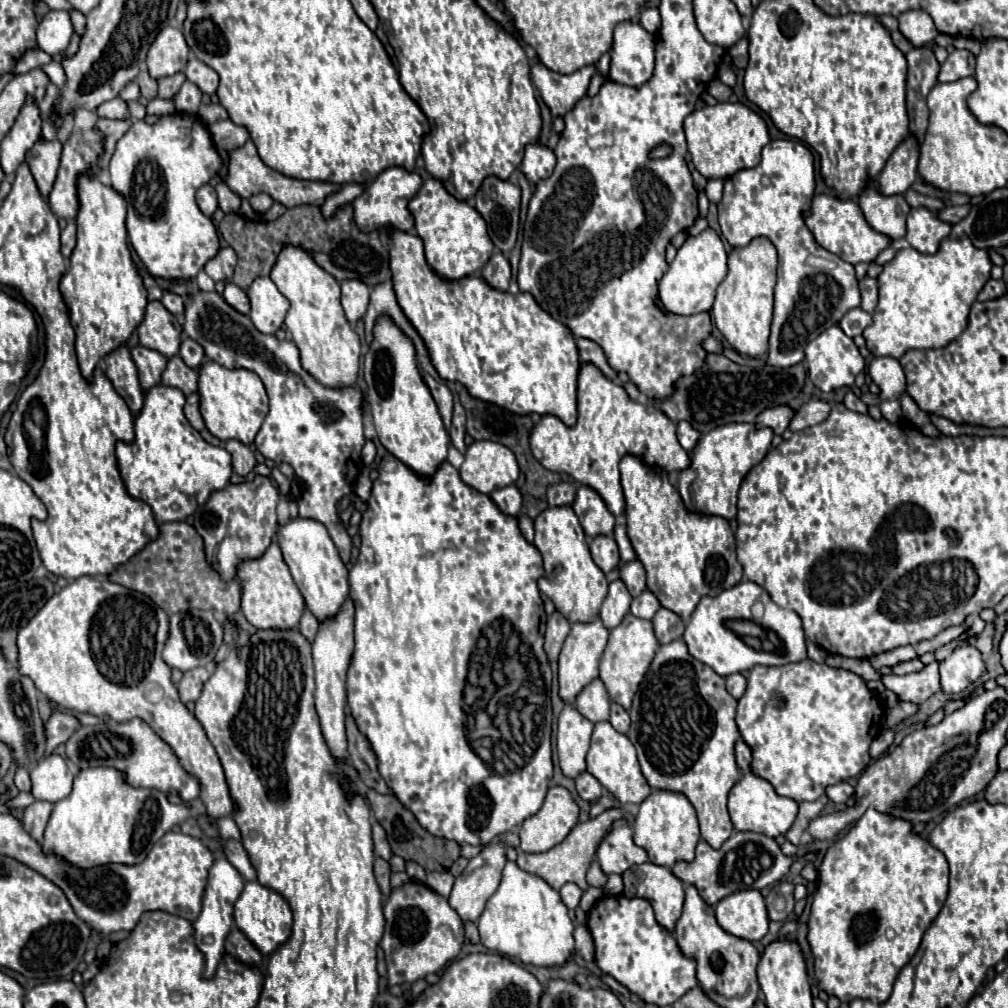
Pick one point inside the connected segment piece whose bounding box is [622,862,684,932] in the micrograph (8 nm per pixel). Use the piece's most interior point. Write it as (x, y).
(658, 885)

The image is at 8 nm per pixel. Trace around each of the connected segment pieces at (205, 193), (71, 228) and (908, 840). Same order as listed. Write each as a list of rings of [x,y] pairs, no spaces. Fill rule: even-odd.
[[[204,184],[200,186],[200,190],[196,192],[196,202],[200,210],[208,217],[214,214],[214,210],[218,208],[218,202],[216,202],[216,190],[210,186],[210,184]]]
[[[70,220],[68,226],[62,230],[62,256],[70,258],[74,246],[76,246],[76,222]]]
[[[868,808],[846,836],[826,850],[818,866],[818,888],[808,918],[808,944],[814,956],[818,988],[828,996],[836,996],[840,1002],[852,1002],[856,998],[876,1004],[886,1002],[898,972],[916,954],[924,932],[938,916],[948,896],[948,874],[950,870],[944,854],[940,854],[928,838],[914,834],[912,822]]]

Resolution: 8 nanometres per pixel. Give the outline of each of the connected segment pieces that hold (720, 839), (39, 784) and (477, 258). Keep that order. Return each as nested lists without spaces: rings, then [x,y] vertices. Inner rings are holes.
[[[674,640],[660,646],[660,650],[656,652],[630,708],[632,724],[626,736],[638,752],[642,774],[648,786],[652,790],[684,794],[698,814],[702,840],[708,842],[712,848],[720,848],[734,834],[734,826],[726,808],[726,798],[732,786],[740,780],[740,770],[734,760],[734,744],[740,738],[734,720],[736,706],[738,702],[728,694],[724,678],[718,676],[710,666],[704,666],[702,662],[692,658],[682,640]]]
[[[50,754],[30,770],[32,794],[36,800],[58,802],[72,792],[74,774],[62,756]]]
[[[426,180],[410,200],[408,210],[414,216],[414,230],[424,242],[426,262],[440,278],[460,280],[472,276],[492,256],[494,246],[488,238],[482,216],[468,202],[458,202],[454,196],[450,196],[438,180]]]

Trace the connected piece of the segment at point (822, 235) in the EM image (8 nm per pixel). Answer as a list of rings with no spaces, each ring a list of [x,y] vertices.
[[[826,194],[814,196],[810,214],[804,218],[804,222],[806,222],[808,230],[814,234],[814,240],[822,248],[826,248],[828,252],[840,256],[842,260],[846,260],[850,264],[874,262],[876,256],[890,244],[888,236],[884,236],[868,226],[860,206],[854,204],[854,200],[840,200],[836,196],[826,196]]]

